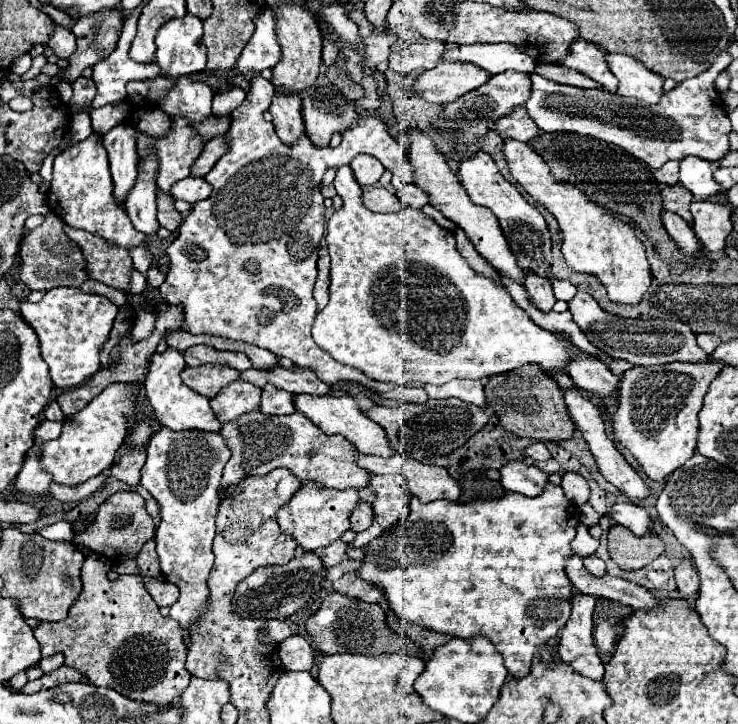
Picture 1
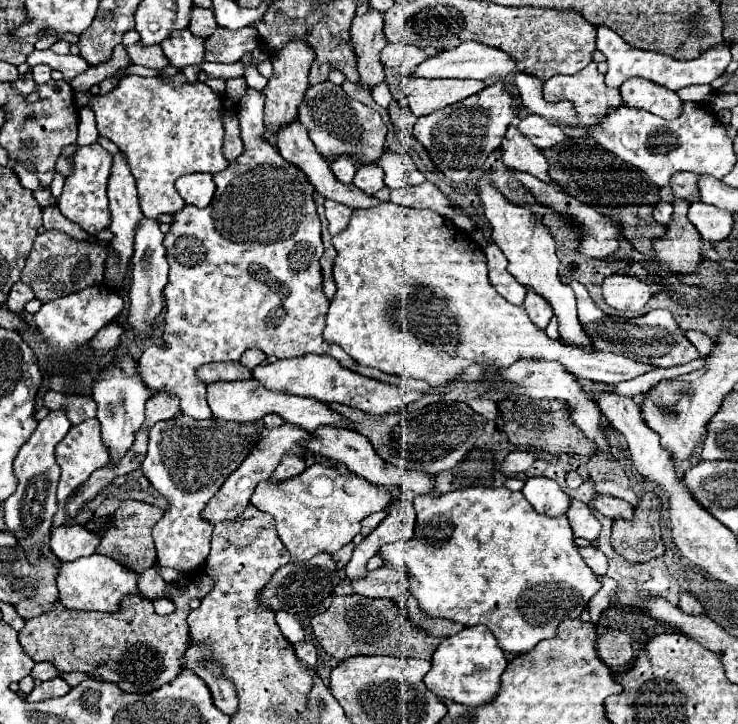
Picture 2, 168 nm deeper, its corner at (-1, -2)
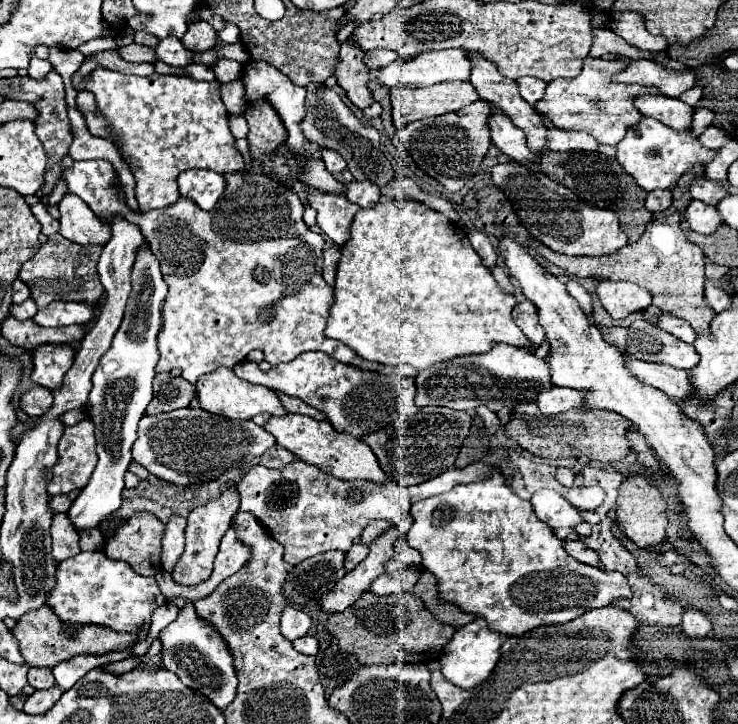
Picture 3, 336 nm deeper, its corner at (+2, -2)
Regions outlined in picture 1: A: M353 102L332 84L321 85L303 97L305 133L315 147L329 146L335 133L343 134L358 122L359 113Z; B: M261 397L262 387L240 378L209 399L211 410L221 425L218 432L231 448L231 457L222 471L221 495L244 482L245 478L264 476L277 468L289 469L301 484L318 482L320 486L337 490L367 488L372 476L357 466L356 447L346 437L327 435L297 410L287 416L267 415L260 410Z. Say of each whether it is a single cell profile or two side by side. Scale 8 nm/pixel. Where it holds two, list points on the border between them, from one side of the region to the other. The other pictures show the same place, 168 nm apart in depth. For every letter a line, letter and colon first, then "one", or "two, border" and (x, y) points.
A: one
B: two, border (260, 410), (243, 413), (236, 419), (224, 422), (221, 425)

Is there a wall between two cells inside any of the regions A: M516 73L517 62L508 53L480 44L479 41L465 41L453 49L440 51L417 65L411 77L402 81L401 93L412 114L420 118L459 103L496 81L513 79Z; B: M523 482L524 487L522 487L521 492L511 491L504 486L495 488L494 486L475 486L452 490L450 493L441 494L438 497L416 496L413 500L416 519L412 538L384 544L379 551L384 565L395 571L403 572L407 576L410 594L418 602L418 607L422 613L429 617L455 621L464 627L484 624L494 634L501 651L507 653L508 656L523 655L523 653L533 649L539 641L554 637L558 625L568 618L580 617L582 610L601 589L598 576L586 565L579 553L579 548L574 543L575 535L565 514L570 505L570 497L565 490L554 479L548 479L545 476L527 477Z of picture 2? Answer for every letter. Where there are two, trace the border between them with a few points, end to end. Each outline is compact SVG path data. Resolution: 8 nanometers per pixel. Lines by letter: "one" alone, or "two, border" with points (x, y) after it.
A: two, border (411, 76), (422, 76), (429, 79), (445, 77), (472, 78), (483, 80), (487, 84)
B: two, border (521, 491), (523, 497), (539, 513), (542, 512), (550, 516), (564, 514)

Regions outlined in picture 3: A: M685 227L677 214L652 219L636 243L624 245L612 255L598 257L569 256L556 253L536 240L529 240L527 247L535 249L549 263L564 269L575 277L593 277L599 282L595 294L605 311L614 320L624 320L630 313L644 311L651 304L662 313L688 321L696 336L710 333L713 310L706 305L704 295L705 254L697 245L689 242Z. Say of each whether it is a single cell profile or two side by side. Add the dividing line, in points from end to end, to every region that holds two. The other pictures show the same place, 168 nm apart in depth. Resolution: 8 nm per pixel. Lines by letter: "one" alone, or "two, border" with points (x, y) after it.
A: two, border (600, 282), (605, 280), (625, 280), (636, 283), (647, 290), (652, 303)

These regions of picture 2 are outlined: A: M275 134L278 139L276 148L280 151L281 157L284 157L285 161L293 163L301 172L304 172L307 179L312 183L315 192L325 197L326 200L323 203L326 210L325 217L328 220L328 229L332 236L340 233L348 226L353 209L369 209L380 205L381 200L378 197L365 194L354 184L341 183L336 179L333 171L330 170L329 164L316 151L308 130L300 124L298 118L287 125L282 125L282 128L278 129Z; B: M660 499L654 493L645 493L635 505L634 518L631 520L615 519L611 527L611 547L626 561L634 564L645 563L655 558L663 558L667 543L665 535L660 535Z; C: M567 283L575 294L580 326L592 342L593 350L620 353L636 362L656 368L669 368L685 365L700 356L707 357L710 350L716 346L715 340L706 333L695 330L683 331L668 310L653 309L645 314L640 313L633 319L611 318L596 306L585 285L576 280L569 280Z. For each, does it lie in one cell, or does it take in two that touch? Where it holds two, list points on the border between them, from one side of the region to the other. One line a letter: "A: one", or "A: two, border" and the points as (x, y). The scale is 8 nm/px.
A: two, border (326, 200), (336, 200), (352, 210)
B: one
C: two, border (685, 331), (683, 334), (701, 355)

